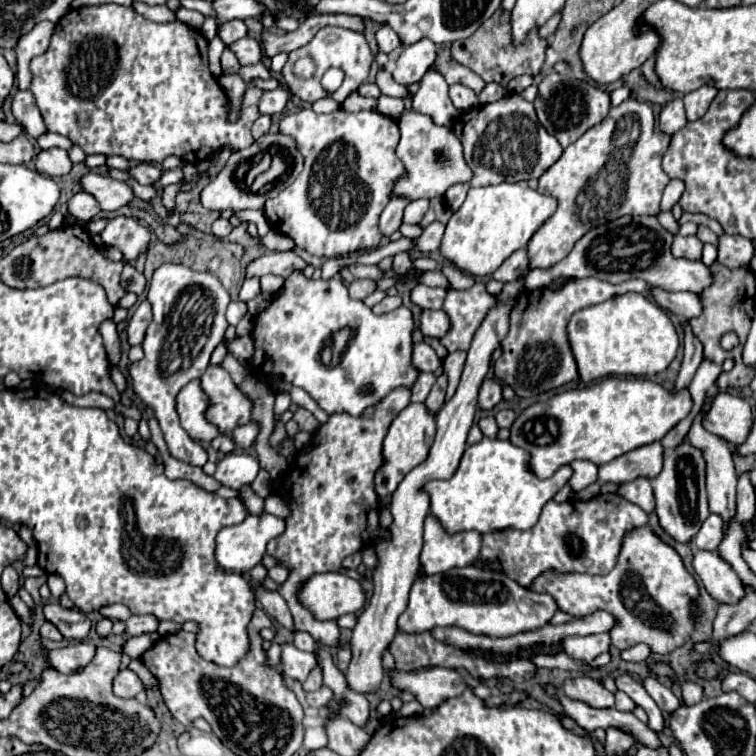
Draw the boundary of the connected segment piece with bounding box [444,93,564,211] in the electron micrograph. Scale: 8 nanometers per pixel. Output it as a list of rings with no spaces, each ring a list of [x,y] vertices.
[[[510,93],[500,101],[476,107],[468,113],[462,113],[454,123],[452,131],[458,135],[464,147],[464,157],[474,171],[472,181],[452,185],[444,199],[452,211],[456,211],[468,193],[470,187],[486,187],[498,183],[516,183],[528,181],[532,177],[540,177],[550,165],[554,165],[560,155],[562,147],[554,135],[550,135],[536,117],[534,105],[522,99],[518,93]]]

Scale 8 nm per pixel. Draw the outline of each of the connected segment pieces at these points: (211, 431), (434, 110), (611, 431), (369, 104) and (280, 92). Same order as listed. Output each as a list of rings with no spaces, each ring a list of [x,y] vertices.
[[[200,381],[188,383],[178,393],[178,413],[180,425],[194,441],[212,441],[220,435],[218,427],[206,419],[206,409],[210,407],[208,395],[200,389]]]
[[[434,67],[424,73],[420,89],[412,97],[411,111],[426,113],[436,121],[436,125],[444,127],[452,125],[452,117],[458,117],[458,111],[448,97],[448,83]]]
[[[606,377],[590,387],[556,393],[548,401],[524,409],[510,427],[510,443],[526,449],[530,453],[530,471],[546,479],[560,465],[576,459],[602,465],[636,447],[660,441],[690,409],[688,389],[684,393],[670,393],[648,379]]]
[[[352,91],[344,103],[342,103],[342,109],[344,111],[350,111],[350,113],[356,113],[356,111],[362,111],[362,109],[376,109],[376,99],[368,99],[368,97],[360,97],[358,91]]]
[[[278,87],[274,91],[264,91],[258,109],[260,109],[260,115],[276,115],[276,113],[282,113],[286,103],[288,103],[288,89]]]

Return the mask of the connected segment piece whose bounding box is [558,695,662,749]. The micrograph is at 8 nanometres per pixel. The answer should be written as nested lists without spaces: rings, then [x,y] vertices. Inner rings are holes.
[[[558,695],[558,699],[560,699],[564,711],[586,731],[616,727],[616,729],[632,735],[634,741],[638,741],[646,747],[652,747],[652,749],[662,747],[662,741],[658,739],[658,733],[652,731],[642,721],[638,721],[632,713],[624,713],[624,711],[614,709],[614,707],[610,707],[610,709],[592,709],[592,707],[584,705],[582,701],[572,701],[564,695]]]

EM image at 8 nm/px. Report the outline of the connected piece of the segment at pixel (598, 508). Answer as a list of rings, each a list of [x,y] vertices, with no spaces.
[[[600,493],[588,501],[570,499],[556,503],[550,499],[532,529],[502,529],[484,533],[478,559],[482,567],[500,571],[522,587],[530,587],[538,575],[550,569],[558,573],[606,575],[616,565],[624,533],[646,523],[648,515],[618,493]]]

